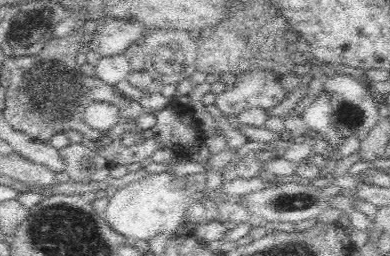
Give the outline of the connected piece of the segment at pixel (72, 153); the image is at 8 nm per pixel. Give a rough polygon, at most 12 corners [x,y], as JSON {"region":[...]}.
{"region":[[83,143],[58,149],[71,181],[110,181],[111,164]]}

